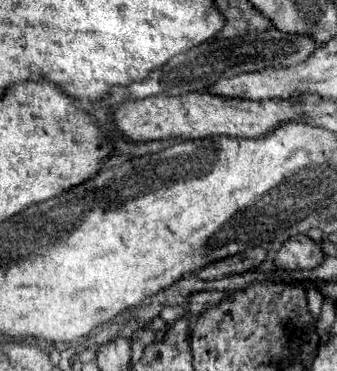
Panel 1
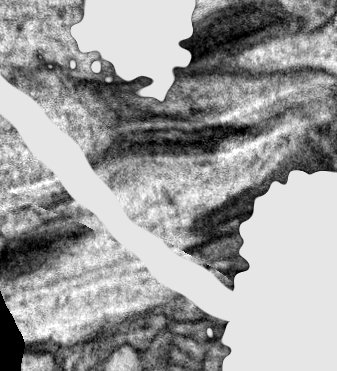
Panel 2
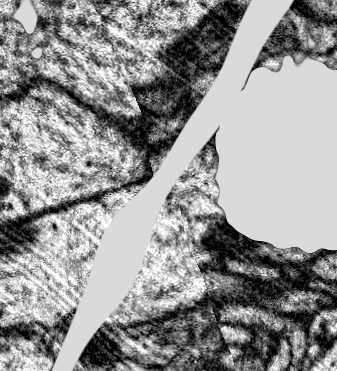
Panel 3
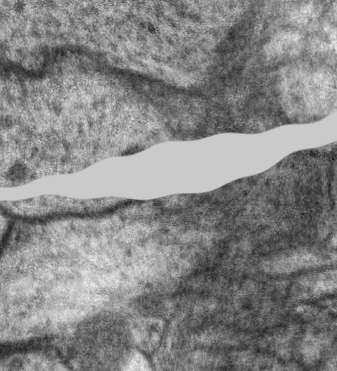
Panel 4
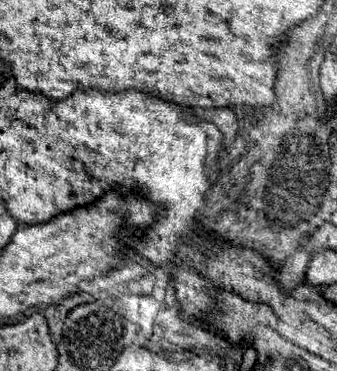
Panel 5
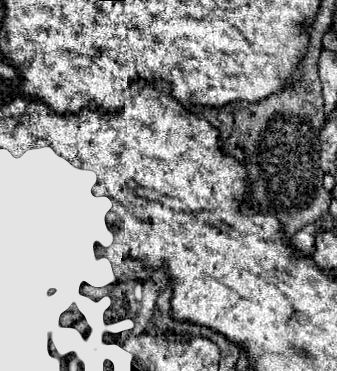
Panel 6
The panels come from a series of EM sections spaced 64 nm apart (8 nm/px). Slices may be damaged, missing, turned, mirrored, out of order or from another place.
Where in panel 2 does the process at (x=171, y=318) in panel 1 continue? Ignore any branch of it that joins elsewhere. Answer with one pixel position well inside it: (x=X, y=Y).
(x=200, y=332)

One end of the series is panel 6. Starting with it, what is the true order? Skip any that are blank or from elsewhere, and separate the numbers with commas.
6, 5, 4, 3, 2, 1

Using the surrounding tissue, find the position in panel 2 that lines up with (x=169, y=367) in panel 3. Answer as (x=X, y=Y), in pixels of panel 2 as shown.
(x=149, y=351)

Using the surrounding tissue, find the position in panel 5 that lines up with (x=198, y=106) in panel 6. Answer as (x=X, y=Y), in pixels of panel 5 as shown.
(x=208, y=110)

